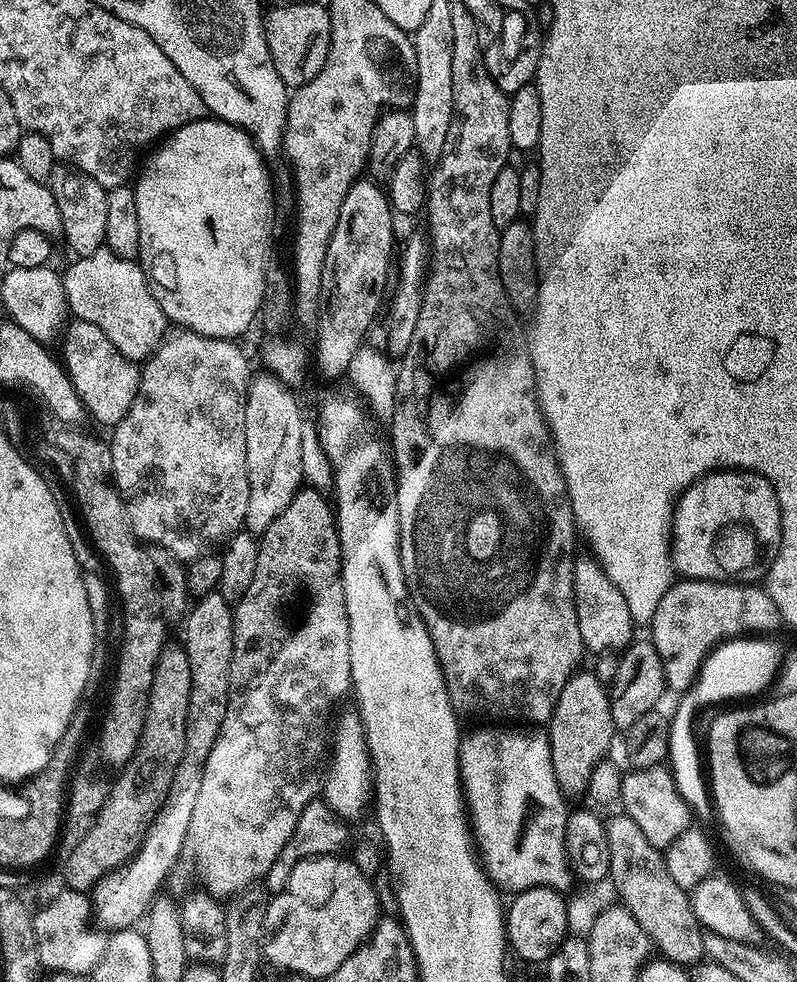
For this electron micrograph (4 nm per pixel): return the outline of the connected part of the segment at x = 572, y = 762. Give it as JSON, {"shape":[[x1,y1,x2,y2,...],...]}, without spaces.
{"shape":[[592,670,573,672,566,686,562,686,562,694,554,706,546,731,550,758,554,762,554,778,558,778,558,786,565,794,583,793,588,787,594,766,598,766,598,762,609,755,612,735,617,735,618,729,612,720,608,693,609,689]]}

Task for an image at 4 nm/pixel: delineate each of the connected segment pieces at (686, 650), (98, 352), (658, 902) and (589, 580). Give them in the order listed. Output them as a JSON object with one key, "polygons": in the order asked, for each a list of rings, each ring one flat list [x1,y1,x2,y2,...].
{"polygons":[[[677,579,662,594,662,602,658,602,658,610,654,610,654,618,650,622,652,636,650,643,658,650,664,667,664,682,669,693,683,694,696,682,700,667,708,659,713,648,749,634,772,634,781,627,780,611,763,587,752,582,721,582,719,580]],[[77,319,71,323,62,332,64,371,80,396,85,413,89,417,93,416,100,424,115,426,122,422,122,418,126,418,126,410,130,410,130,402,134,402,134,394,138,394,140,368,137,361,126,358,122,350,118,350,118,346,114,346,114,342,110,342,102,330,98,330,98,326]],[[623,814,607,821,608,845,610,846,610,884,620,895,619,903,634,914,634,922,646,930,651,947,661,957,681,966,695,966,705,959,704,934,692,909,689,893,666,870,663,851,650,846,642,829]],[[592,554,577,555,572,566,572,585,574,586,574,606,578,614,578,630,582,630,582,642,589,653,599,654,620,650,633,643,634,621,622,590,610,582,606,570]]]}

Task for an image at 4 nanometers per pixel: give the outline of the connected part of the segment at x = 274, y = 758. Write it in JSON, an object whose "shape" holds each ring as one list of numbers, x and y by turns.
{"shape":[[301,487,296,492,292,501,282,514,278,514,278,518,274,518,274,522,270,522,270,526,263,529,262,535,259,537,259,548,257,550,257,566,254,571,254,580,248,589,235,601,234,611,232,613,232,621,234,622,234,650,232,651,232,661,230,662,230,694,226,702,226,718,222,718,222,730,218,730,218,742,214,742,214,750,210,750,210,758,206,758,206,770,202,770,202,787,198,793,198,798,194,805,194,815,190,818,190,830,188,831,187,847,196,851,196,864,200,867,200,876,206,880,207,891,211,892,217,898,228,898,233,894,249,887,252,883,260,882,267,877,270,866,274,866,274,862,278,858,278,854,282,854,282,846,286,846,286,842,290,842,290,834,294,834,294,826,298,826,298,818,302,815,302,810,306,810,306,806,312,800,317,799,323,793,324,783,326,781,326,765,330,760,330,732,328,736,328,727,332,724,332,704,336,704,344,695,349,695,352,686,352,663,350,662,350,622,346,614,346,594,344,593,344,583,342,582,342,574,340,573,340,539,338,538,338,530,336,529,336,513,333,505,319,492,316,488]]}

